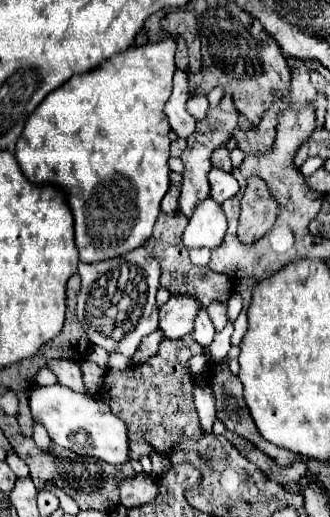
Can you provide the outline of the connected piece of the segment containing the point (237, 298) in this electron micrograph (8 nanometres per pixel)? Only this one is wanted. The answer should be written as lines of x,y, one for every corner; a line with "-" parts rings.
235,291
235,293
233,293
233,297
229,297
227,305
229,305
229,321
237,319
239,311
241,311
241,307
243,307
243,301
241,301
241,295
239,295
239,293

